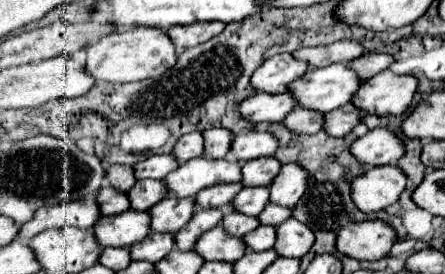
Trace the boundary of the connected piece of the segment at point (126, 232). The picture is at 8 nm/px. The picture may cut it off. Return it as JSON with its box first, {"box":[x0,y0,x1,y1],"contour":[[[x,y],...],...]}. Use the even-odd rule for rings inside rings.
{"box":[92,211,150,247],"contour":[[[124,211],[120,215],[100,217],[92,231],[102,247],[130,247],[148,235],[150,215],[146,211]]]}

